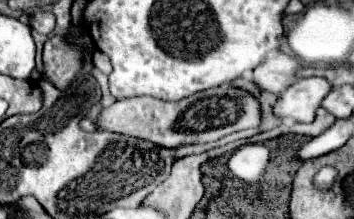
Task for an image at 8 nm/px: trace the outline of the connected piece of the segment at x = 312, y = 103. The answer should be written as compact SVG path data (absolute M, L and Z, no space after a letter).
M324 77L298 79L280 93L278 103L274 105L274 113L280 117L294 117L300 123L312 123L328 91L332 91L332 83Z

